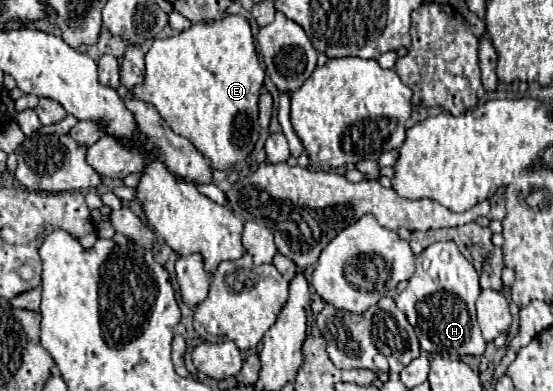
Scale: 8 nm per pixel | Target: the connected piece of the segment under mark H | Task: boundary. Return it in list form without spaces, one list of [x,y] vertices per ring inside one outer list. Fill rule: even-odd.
[[[436,242],[416,256],[416,272],[408,280],[404,292],[394,296],[394,302],[408,316],[424,352],[438,352],[442,356],[482,356],[486,340],[476,322],[474,304],[478,294],[478,272],[462,256],[458,246],[454,242]]]

